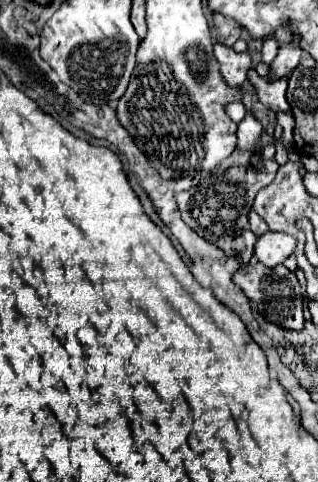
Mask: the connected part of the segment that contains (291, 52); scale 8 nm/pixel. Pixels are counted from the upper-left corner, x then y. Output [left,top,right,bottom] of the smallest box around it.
[271,39,301,79]

